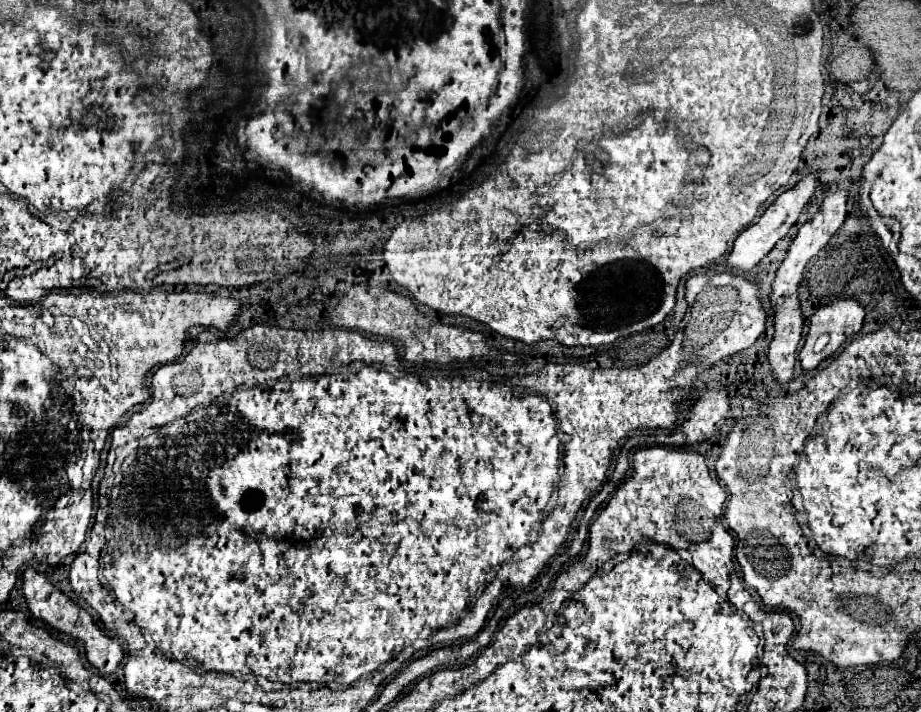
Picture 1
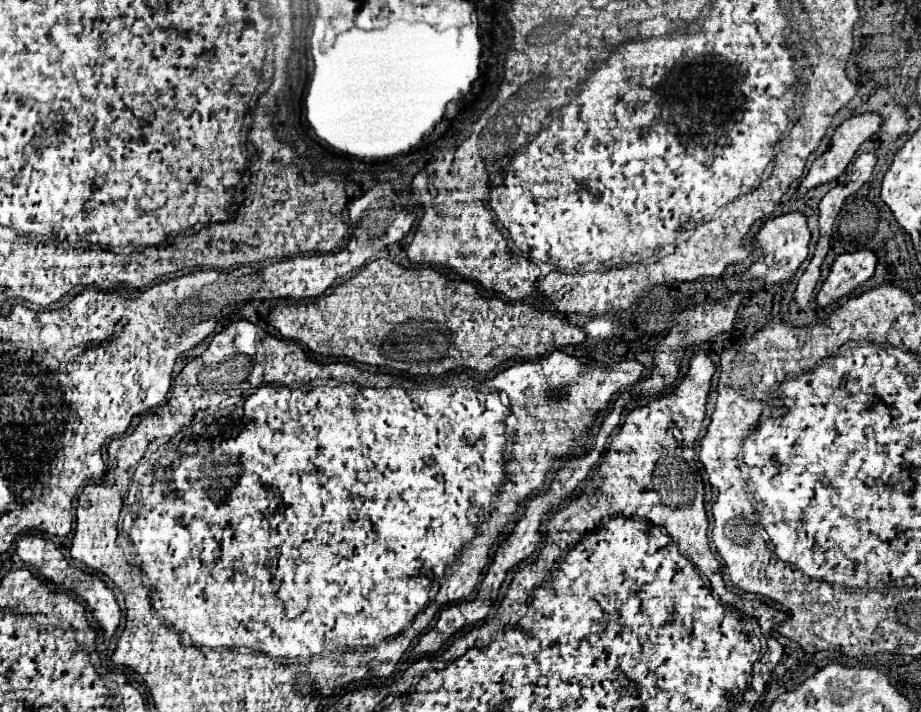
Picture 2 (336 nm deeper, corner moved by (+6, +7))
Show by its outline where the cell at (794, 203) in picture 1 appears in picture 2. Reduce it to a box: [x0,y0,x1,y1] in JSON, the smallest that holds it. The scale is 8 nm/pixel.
[796,113,882,195]

